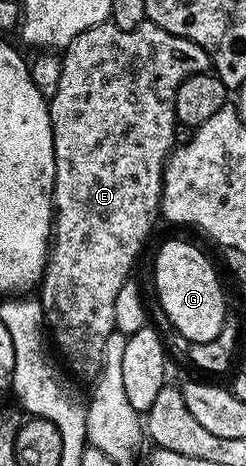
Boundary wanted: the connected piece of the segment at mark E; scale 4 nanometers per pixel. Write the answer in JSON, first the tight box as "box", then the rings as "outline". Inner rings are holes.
{"box":[40,22,210,381],"outline":[[[104,22],[95,27],[89,27],[84,29],[84,33],[80,33],[76,36],[71,43],[61,52],[60,58],[62,60],[62,68],[60,69],[60,85],[56,85],[56,93],[49,99],[50,104],[50,120],[52,121],[52,145],[54,146],[54,160],[56,161],[56,173],[54,174],[54,226],[52,228],[52,242],[50,245],[50,254],[46,261],[46,270],[42,272],[42,282],[40,284],[40,298],[42,300],[42,312],[46,318],[46,325],[48,328],[49,338],[52,340],[53,346],[56,348],[57,354],[60,356],[61,362],[68,368],[71,376],[79,375],[82,379],[87,381],[93,381],[98,378],[102,373],[102,366],[104,365],[104,345],[108,345],[108,337],[114,332],[115,316],[115,300],[116,293],[119,292],[120,287],[124,285],[126,280],[131,278],[132,273],[130,270],[134,267],[134,262],[138,259],[138,254],[142,251],[142,246],[146,243],[146,238],[150,235],[150,230],[154,227],[154,222],[159,222],[160,208],[162,205],[162,168],[163,164],[160,162],[160,155],[158,159],[158,123],[169,124],[174,119],[174,102],[176,101],[176,89],[180,89],[180,85],[188,77],[198,75],[201,71],[210,71],[210,58],[208,53],[204,53],[204,49],[200,49],[200,45],[196,45],[192,41],[188,41],[184,37],[179,35],[173,35],[168,33],[164,29],[160,29],[160,25],[156,25],[152,22],[141,23],[136,25],[136,29],[120,29],[115,23]]]}

